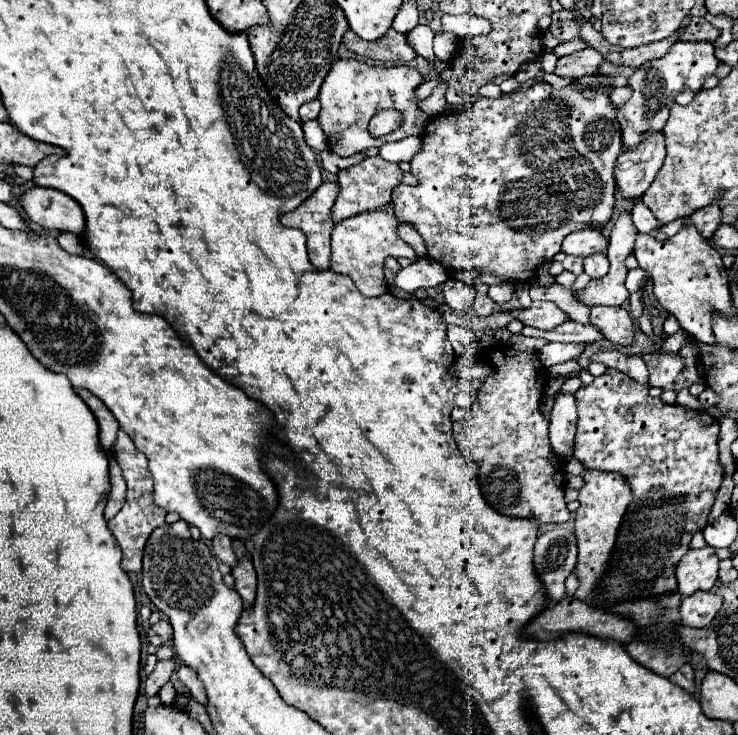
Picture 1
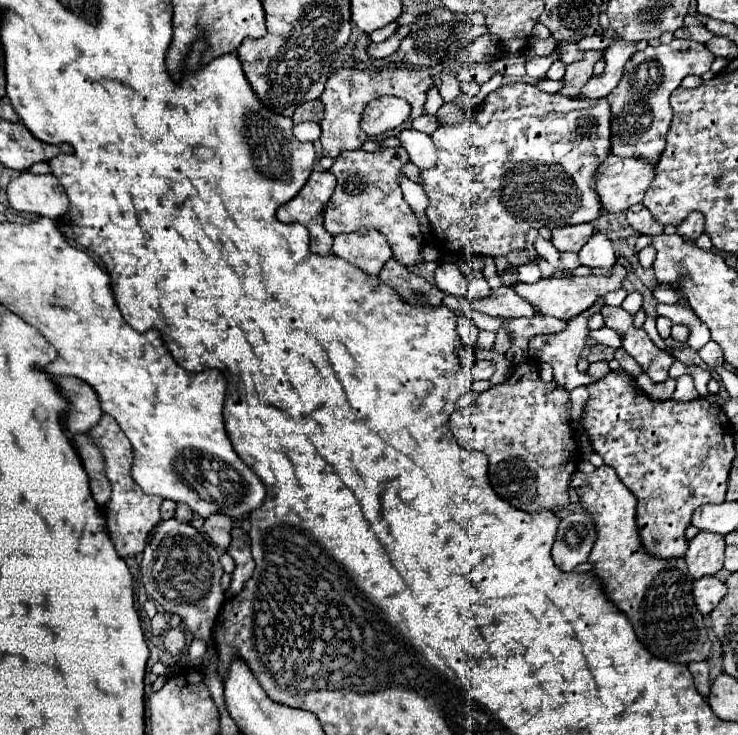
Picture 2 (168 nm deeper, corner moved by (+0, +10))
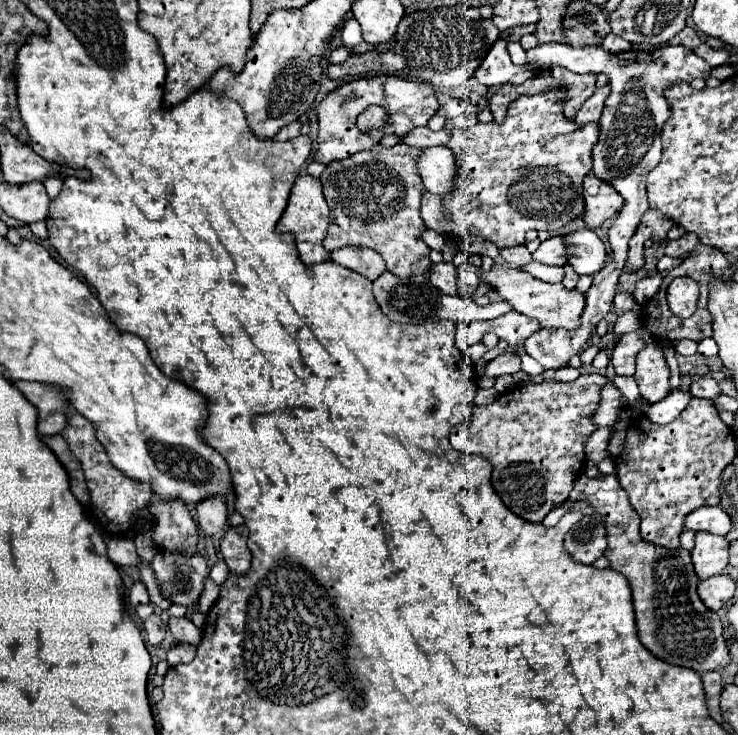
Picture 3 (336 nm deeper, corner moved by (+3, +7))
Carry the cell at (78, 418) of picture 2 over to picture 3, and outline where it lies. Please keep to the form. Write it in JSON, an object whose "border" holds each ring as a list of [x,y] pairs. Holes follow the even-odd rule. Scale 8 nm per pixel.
{"border":[[[15,381],[13,383],[23,397],[37,409],[37,431],[39,435],[55,435],[65,427],[65,407],[69,405],[63,393],[57,393],[41,383]]]}

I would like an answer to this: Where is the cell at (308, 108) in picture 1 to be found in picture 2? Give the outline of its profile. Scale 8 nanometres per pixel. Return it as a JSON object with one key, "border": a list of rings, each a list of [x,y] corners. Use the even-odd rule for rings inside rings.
{"border":[[[312,100],[312,102],[304,102],[302,106],[296,108],[292,120],[294,124],[298,122],[304,122],[304,120],[314,120],[314,122],[320,122],[324,118],[324,106],[320,100]]]}

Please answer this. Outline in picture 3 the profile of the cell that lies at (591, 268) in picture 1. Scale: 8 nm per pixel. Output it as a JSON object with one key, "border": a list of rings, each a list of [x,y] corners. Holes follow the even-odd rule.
{"border":[[[581,227],[563,235],[567,245],[567,263],[577,275],[595,275],[607,261],[607,249],[603,241],[589,229]]]}

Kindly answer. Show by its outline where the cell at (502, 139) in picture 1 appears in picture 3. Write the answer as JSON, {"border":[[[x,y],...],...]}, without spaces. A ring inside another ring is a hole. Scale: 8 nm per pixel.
{"border":[[[553,85],[545,93],[523,95],[517,101],[513,101],[501,125],[477,123],[469,129],[453,129],[447,147],[453,149],[453,153],[459,159],[459,175],[455,191],[443,197],[443,205],[457,227],[457,237],[479,235],[501,249],[523,245],[525,233],[529,229],[543,229],[555,235],[571,219],[583,213],[581,183],[591,171],[591,149],[597,143],[597,137],[599,125],[589,123],[585,127],[575,127],[573,121],[565,119],[561,85]]]}

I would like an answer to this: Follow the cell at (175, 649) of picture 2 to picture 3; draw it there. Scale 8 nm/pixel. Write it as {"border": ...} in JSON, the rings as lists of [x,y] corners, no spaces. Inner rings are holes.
{"border":[[[171,617],[169,619],[169,629],[171,629],[171,633],[177,641],[187,641],[191,645],[201,643],[201,631],[187,617],[179,617],[179,619]]]}

